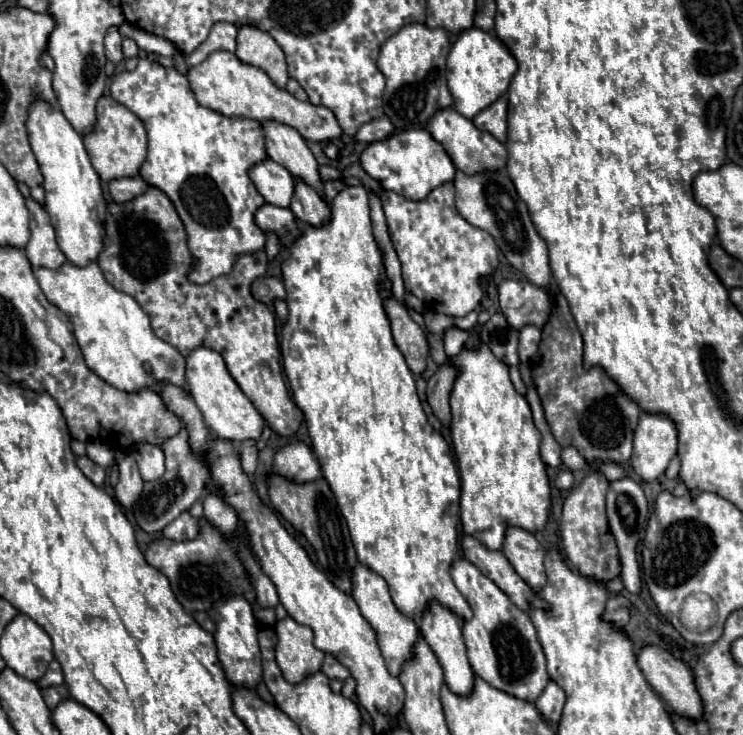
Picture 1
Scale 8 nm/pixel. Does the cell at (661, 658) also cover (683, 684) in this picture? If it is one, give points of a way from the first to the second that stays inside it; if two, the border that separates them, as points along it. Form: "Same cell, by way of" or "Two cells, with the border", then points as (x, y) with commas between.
Same cell, by way of (671, 671)

